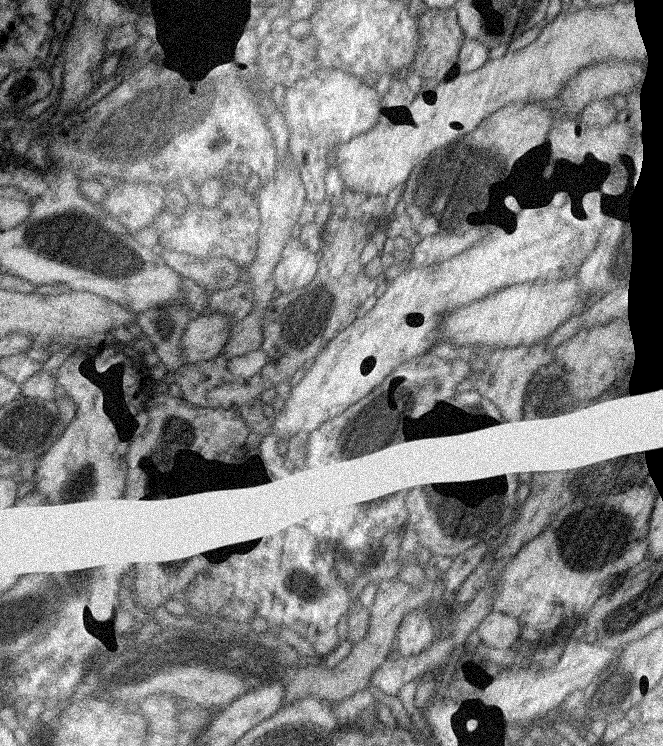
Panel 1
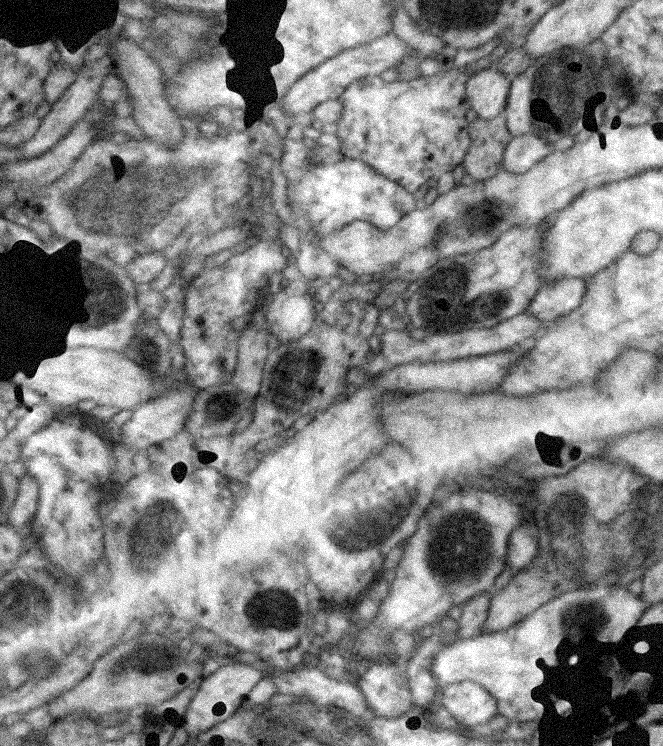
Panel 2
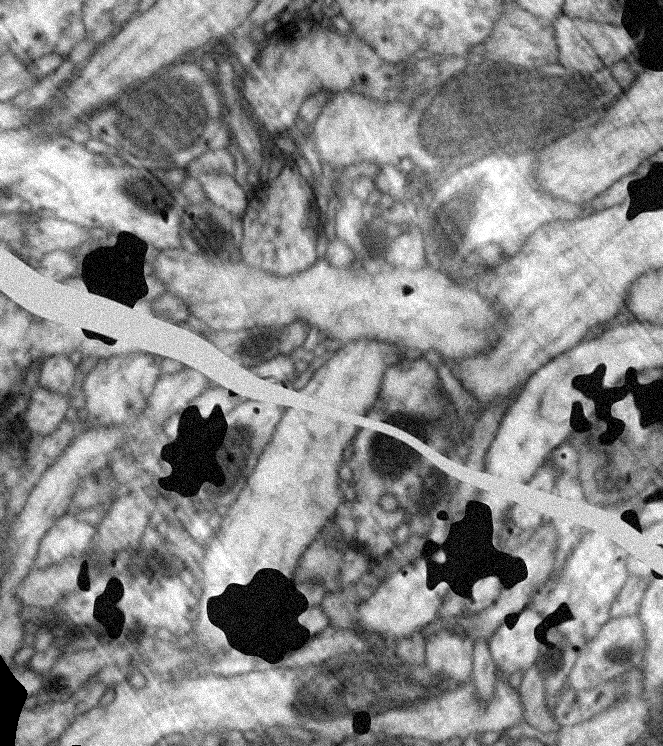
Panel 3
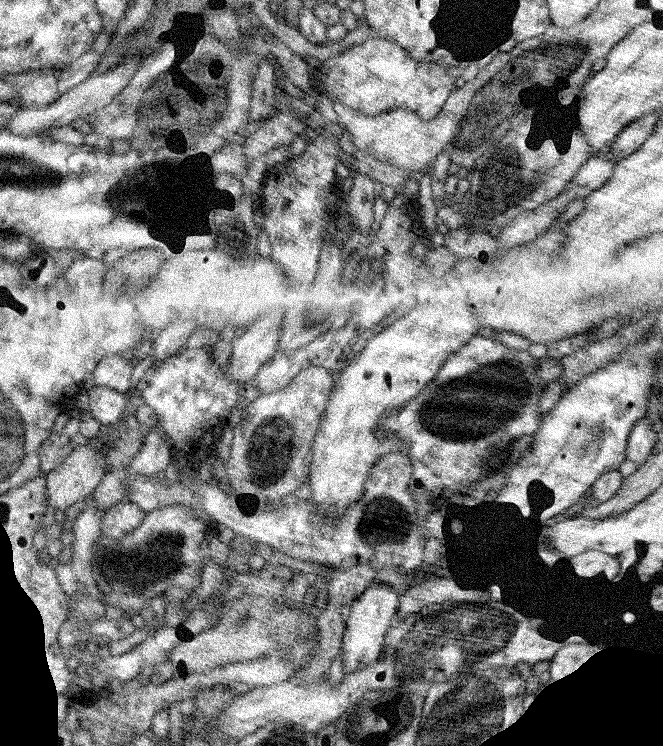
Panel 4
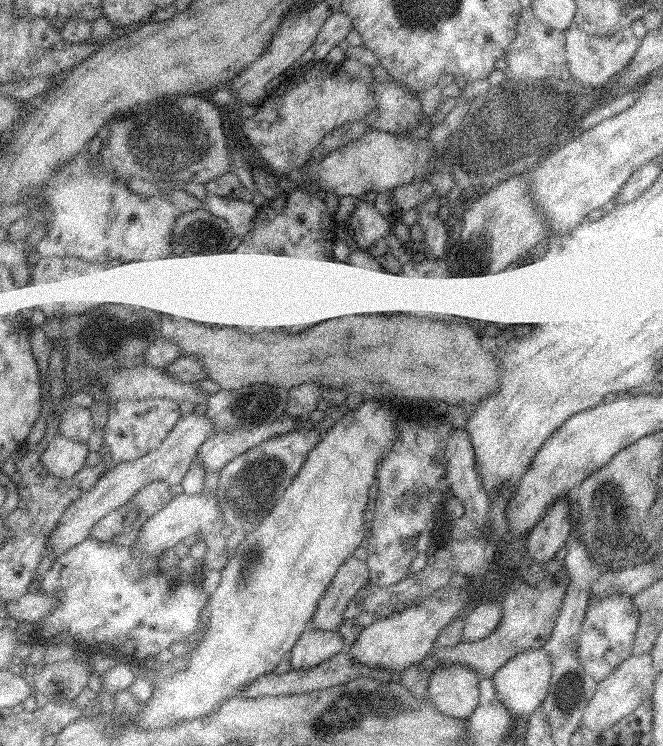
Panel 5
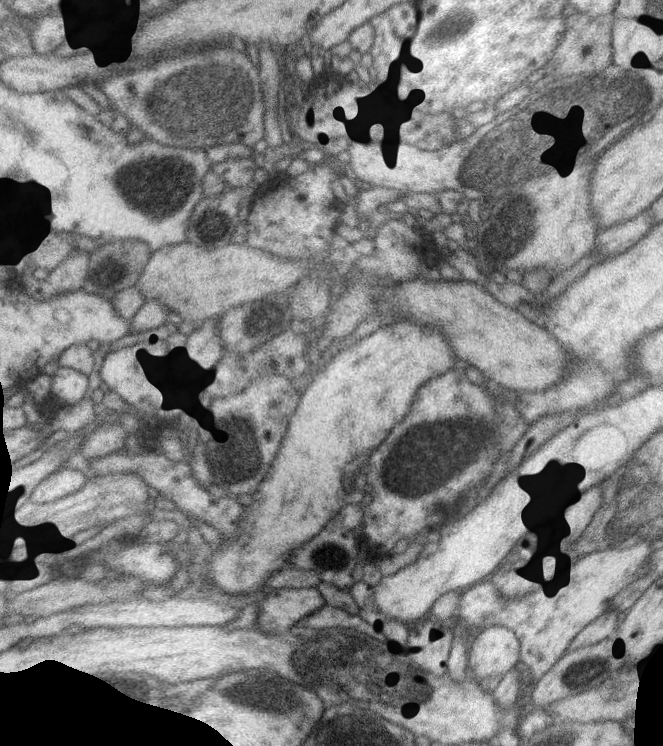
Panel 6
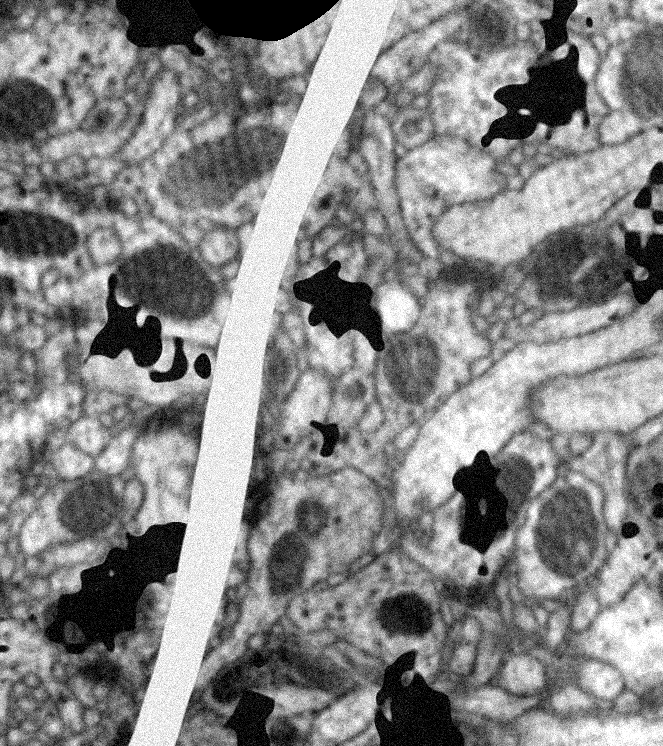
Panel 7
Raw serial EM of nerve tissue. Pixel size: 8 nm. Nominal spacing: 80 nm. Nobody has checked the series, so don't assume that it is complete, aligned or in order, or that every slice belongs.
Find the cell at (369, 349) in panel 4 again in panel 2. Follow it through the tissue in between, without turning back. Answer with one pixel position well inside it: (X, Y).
(291, 481)

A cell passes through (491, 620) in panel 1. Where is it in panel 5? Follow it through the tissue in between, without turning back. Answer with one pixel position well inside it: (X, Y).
(522, 684)

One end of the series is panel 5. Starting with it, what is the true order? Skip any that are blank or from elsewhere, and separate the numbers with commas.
5, 3, 6, 4, 2, 7, 1

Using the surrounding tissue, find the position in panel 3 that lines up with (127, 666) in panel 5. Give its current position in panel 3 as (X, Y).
(123, 654)

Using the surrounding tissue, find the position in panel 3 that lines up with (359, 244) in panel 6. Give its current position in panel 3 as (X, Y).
(330, 256)

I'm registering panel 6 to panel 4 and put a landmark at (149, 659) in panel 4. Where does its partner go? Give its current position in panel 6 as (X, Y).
(4, 606)

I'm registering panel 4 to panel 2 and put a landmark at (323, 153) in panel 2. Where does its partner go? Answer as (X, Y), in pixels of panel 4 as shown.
(359, 32)

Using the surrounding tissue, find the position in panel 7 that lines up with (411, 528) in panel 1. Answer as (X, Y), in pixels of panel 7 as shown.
(516, 562)

